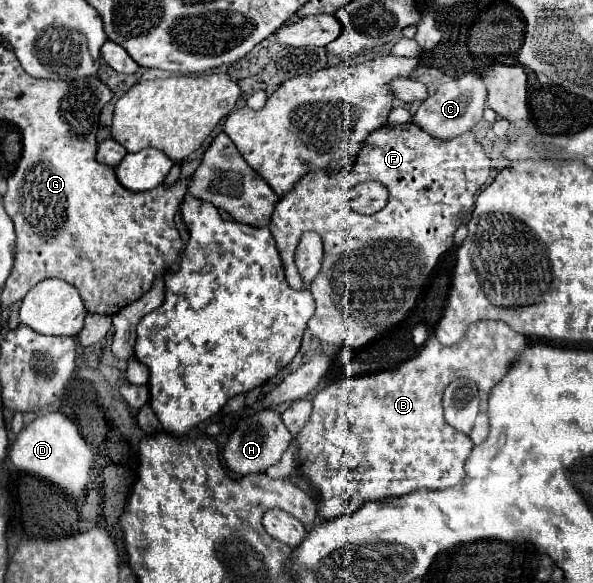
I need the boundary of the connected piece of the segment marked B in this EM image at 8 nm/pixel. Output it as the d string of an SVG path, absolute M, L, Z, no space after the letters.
M477 321L473 323L473 331L467 331L461 343L453 347L443 347L431 337L415 359L397 369L343 379L321 387L313 397L313 411L307 425L295 437L299 475L305 477L319 495L319 519L327 521L345 515L345 511L359 509L365 501L399 497L417 489L447 489L461 483L473 443L469 435L455 431L445 421L441 407L443 389L459 375L469 375L475 383L499 383L507 367L527 349L527 345L529 341L503 321Z

